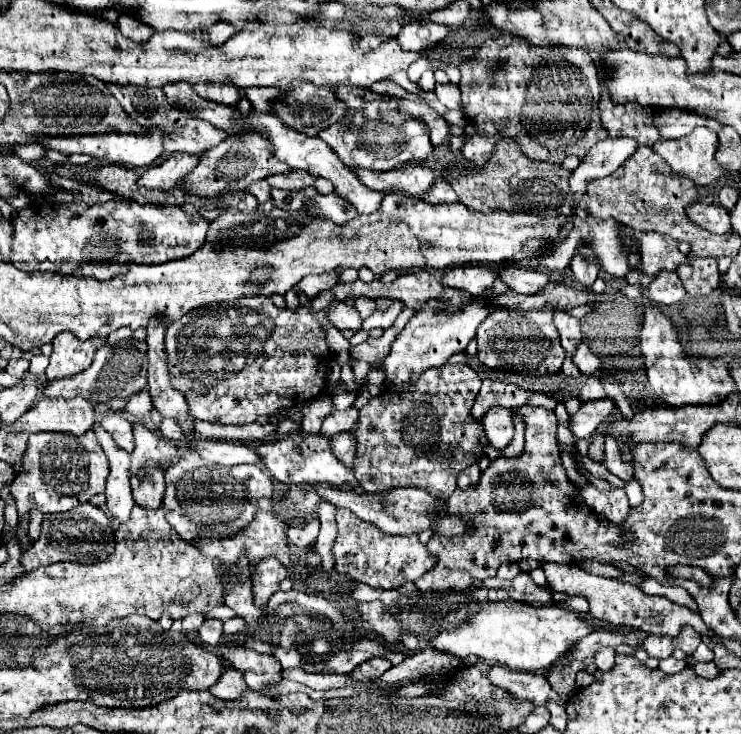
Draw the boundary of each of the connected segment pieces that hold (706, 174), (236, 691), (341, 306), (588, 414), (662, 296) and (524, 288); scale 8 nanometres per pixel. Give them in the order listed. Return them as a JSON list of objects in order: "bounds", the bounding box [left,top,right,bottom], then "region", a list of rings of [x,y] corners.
[{"bounds":[652,127,724,185],"region":[[[696,127],[690,135],[680,139],[658,139],[652,145],[652,151],[670,165],[674,175],[688,177],[696,185],[710,185],[720,175],[724,175],[724,169],[714,159],[716,141],[718,137],[714,131]]]},{"bounds":[210,669,248,699],"region":[[[228,669],[228,673],[224,673],[224,677],[220,677],[220,681],[212,687],[210,693],[216,695],[218,699],[236,699],[246,689],[248,687],[244,685],[244,679],[240,677],[240,671]]]},{"bounds":[330,301,362,331],"region":[[[334,301],[334,303],[330,305],[330,321],[332,321],[332,325],[338,327],[340,331],[344,331],[344,329],[358,331],[360,325],[362,325],[362,319],[360,319],[358,311],[356,311],[352,305],[342,303],[342,301],[340,301],[340,303]]]},{"bounds":[570,397,614,439],"region":[[[608,397],[582,403],[580,409],[570,417],[572,435],[578,439],[592,435],[598,429],[598,425],[602,421],[606,421],[606,417],[612,413],[612,409],[614,409],[614,401],[610,401]]]},{"bounds":[646,269,686,305],"region":[[[662,269],[654,277],[654,281],[646,287],[646,291],[650,301],[654,301],[656,305],[678,305],[686,297],[686,291],[676,271],[666,271],[666,269]]]},{"bounds":[502,267,550,295],"region":[[[502,267],[502,281],[516,293],[532,295],[540,291],[550,279],[548,275],[532,269],[520,269],[520,267]]]}]

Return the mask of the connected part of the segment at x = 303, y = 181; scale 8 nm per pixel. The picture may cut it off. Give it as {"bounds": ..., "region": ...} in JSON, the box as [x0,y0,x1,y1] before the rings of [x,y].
{"bounds":[268,169,316,191],"region":[[[292,169],[292,171],[286,171],[282,175],[272,175],[268,177],[268,183],[272,187],[280,187],[280,189],[288,189],[288,191],[294,191],[294,189],[304,189],[304,187],[312,187],[316,181],[316,177],[308,171],[300,171],[300,169]]]}

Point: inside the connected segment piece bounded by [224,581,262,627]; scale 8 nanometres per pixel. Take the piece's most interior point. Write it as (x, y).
(239, 598)

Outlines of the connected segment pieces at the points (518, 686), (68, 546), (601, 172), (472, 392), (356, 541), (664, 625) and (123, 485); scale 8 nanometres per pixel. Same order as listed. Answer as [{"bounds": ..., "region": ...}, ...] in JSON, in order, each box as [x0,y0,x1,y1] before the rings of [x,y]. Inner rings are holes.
[{"bounds":[486,667,564,705],"region":[[[490,667],[486,677],[496,685],[512,693],[518,701],[532,701],[534,705],[544,705],[546,701],[564,703],[552,689],[546,677],[524,671],[510,671],[504,667]]]},{"bounds":[20,503,112,571],"region":[[[90,503],[74,507],[66,513],[56,513],[54,517],[44,517],[42,537],[34,543],[34,550],[27,550],[21,555],[20,563],[26,571],[48,567],[60,561],[76,563],[96,563],[106,559],[112,553],[112,519],[106,513]],[[44,551],[44,553],[42,553]]]},{"bounds":[570,137,638,199],"region":[[[608,137],[596,143],[582,159],[578,169],[570,177],[570,187],[576,193],[576,199],[582,197],[586,183],[592,179],[602,179],[612,175],[638,147],[636,139],[630,137]]]},{"bounds":[354,363,488,499],"region":[[[464,363],[434,369],[424,371],[418,378],[413,376],[412,383],[404,389],[383,391],[378,399],[360,409],[360,421],[354,429],[358,439],[354,473],[366,493],[418,487],[434,497],[448,499],[456,491],[458,473],[484,457],[488,437],[482,423],[470,415],[482,383],[478,373]]]},{"bounds":[332,507,436,589],"region":[[[337,507],[336,523],[338,534],[332,553],[338,573],[344,573],[370,587],[396,589],[406,581],[416,581],[436,565],[436,559],[418,541],[418,535],[386,535],[378,527],[358,519],[350,510],[342,507]]]},{"bounds":[542,563,720,641],"region":[[[544,563],[542,565],[546,573],[546,581],[550,583],[552,589],[568,593],[568,595],[584,595],[590,603],[590,615],[596,621],[606,621],[608,625],[614,627],[630,627],[630,629],[640,629],[646,633],[666,633],[676,637],[684,625],[692,625],[698,633],[708,633],[714,641],[720,641],[720,637],[714,637],[712,631],[706,629],[704,621],[700,615],[688,607],[682,607],[666,597],[652,597],[642,593],[638,587],[628,585],[620,579],[604,579],[586,573],[584,569],[576,565],[560,565],[560,563]]]},{"bounds":[92,423,134,523],"region":[[[94,423],[92,431],[96,433],[96,437],[110,461],[110,475],[106,481],[106,499],[108,499],[106,509],[118,523],[126,523],[132,513],[132,507],[134,507],[130,477],[128,477],[130,455],[126,451],[118,449],[114,439],[102,429],[100,423]]]}]

